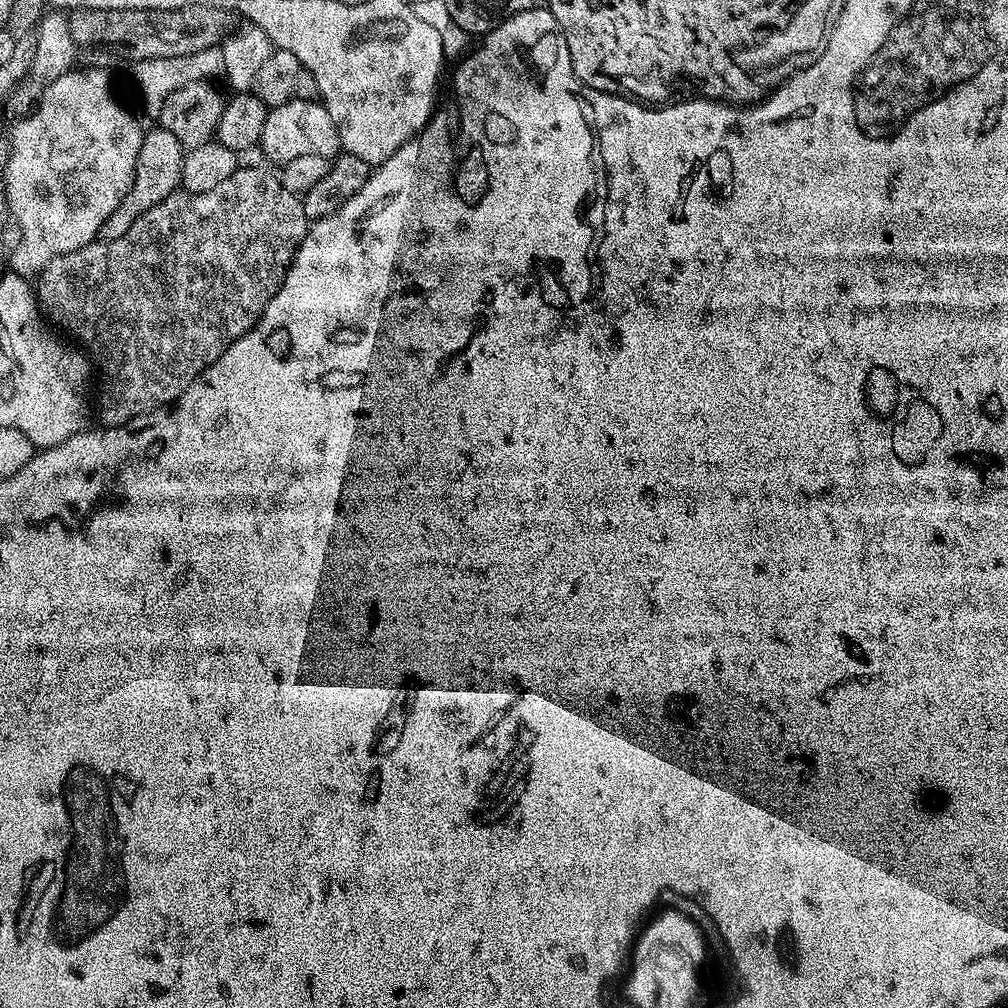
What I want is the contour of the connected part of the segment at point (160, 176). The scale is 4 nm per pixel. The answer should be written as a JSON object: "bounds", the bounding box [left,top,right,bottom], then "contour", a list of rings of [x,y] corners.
{"bounds":[99,126,186,239],"contour":[[[153,126],[152,129],[149,127],[145,131],[142,146],[138,150],[134,182],[130,186],[130,190],[126,190],[126,198],[122,198],[122,202],[118,202],[114,214],[110,214],[110,218],[106,218],[106,222],[102,222],[99,239],[122,238],[122,234],[126,234],[126,230],[130,230],[130,226],[134,226],[136,219],[142,214],[146,214],[146,210],[158,206],[158,202],[162,202],[170,193],[177,191],[181,187],[183,178],[185,153],[186,150],[178,142],[178,138],[174,138],[174,134],[170,134],[170,130],[159,126]]]}

